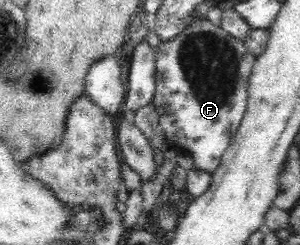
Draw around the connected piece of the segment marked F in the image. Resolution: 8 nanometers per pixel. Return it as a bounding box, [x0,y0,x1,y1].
[152,16,257,173]

